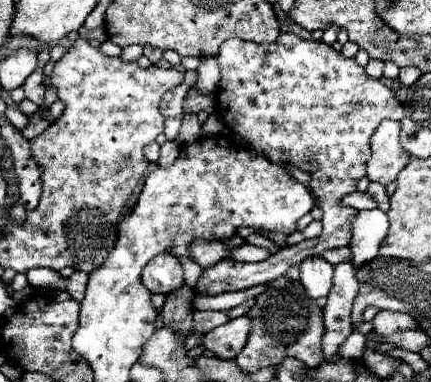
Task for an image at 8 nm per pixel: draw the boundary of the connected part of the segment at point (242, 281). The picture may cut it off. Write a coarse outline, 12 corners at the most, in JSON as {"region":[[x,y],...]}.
{"region":[[232,37],[214,113],[310,175],[316,239],[204,271],[196,295],[268,283],[346,247],[380,121],[402,103],[322,41]]}

